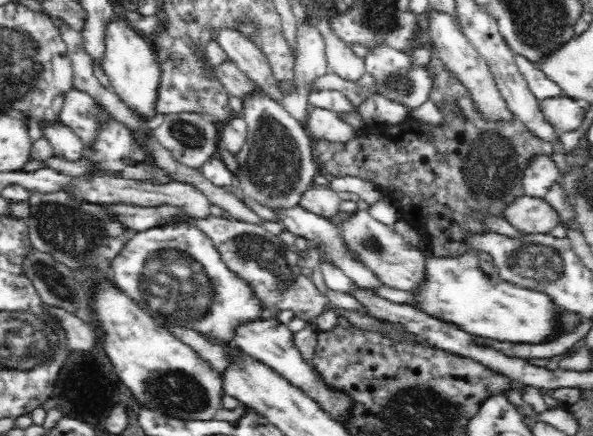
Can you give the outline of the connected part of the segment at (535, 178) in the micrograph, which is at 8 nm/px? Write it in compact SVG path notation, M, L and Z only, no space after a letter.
M549 156L533 157L521 179L524 194L544 198L558 181L560 174L558 165Z

